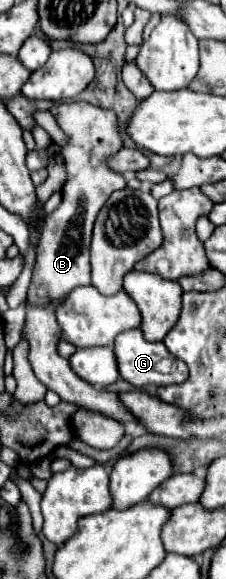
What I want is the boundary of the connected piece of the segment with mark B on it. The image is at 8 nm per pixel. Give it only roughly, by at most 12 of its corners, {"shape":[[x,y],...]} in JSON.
{"shape":[[52,108],[70,136],[62,204],[44,218],[28,304],[90,284],[96,214],[126,186],[112,110]]}

